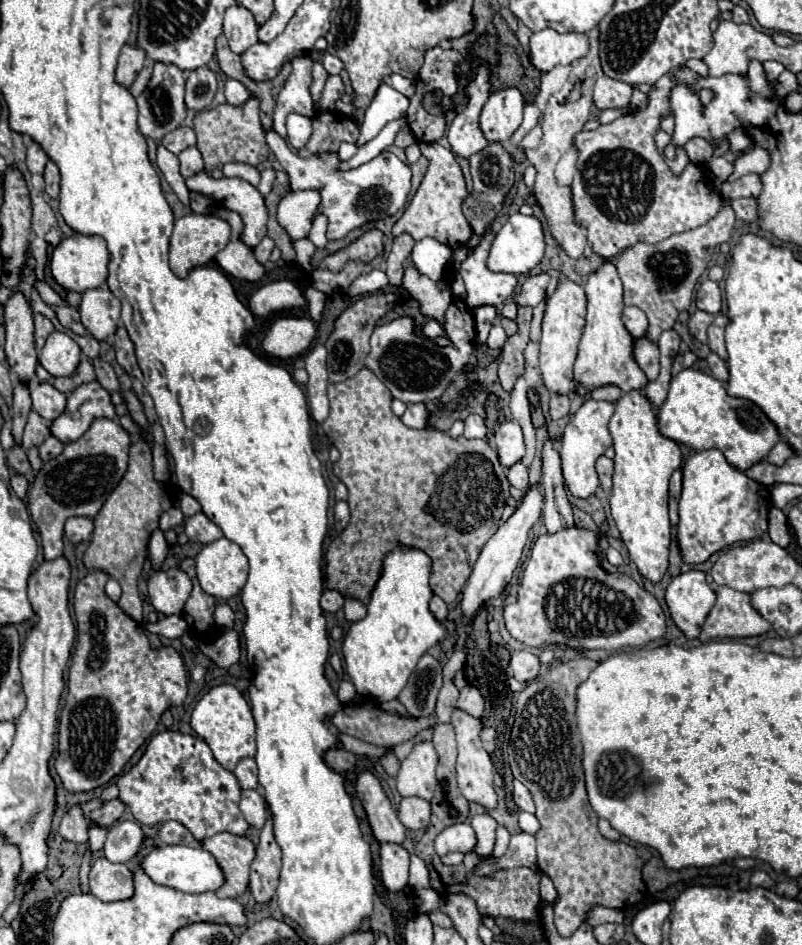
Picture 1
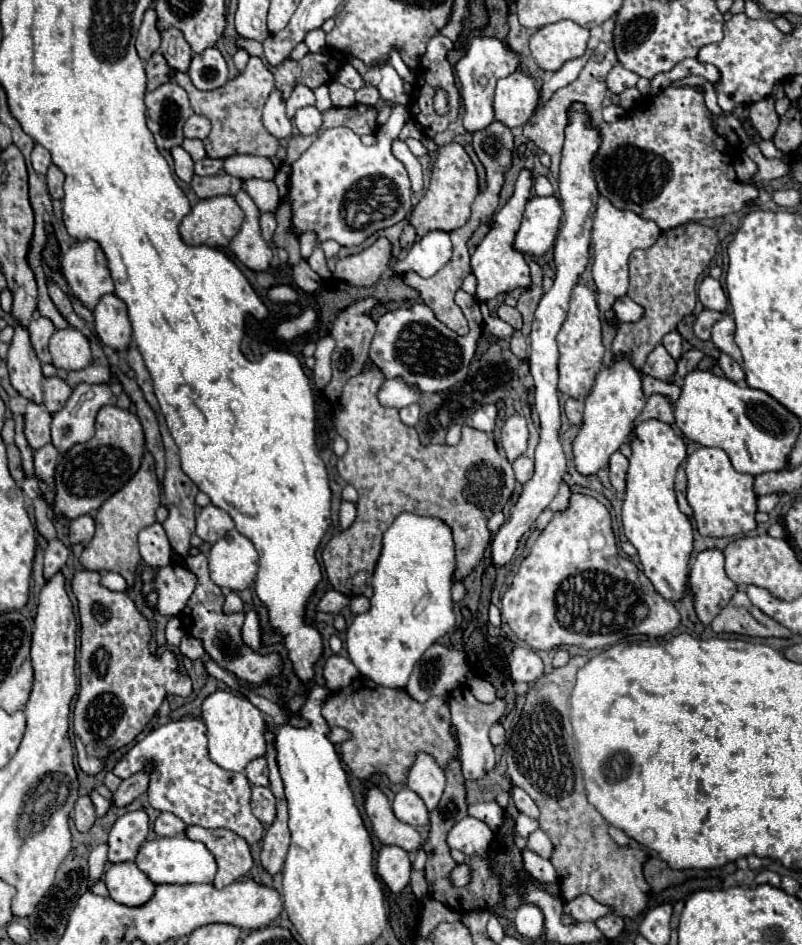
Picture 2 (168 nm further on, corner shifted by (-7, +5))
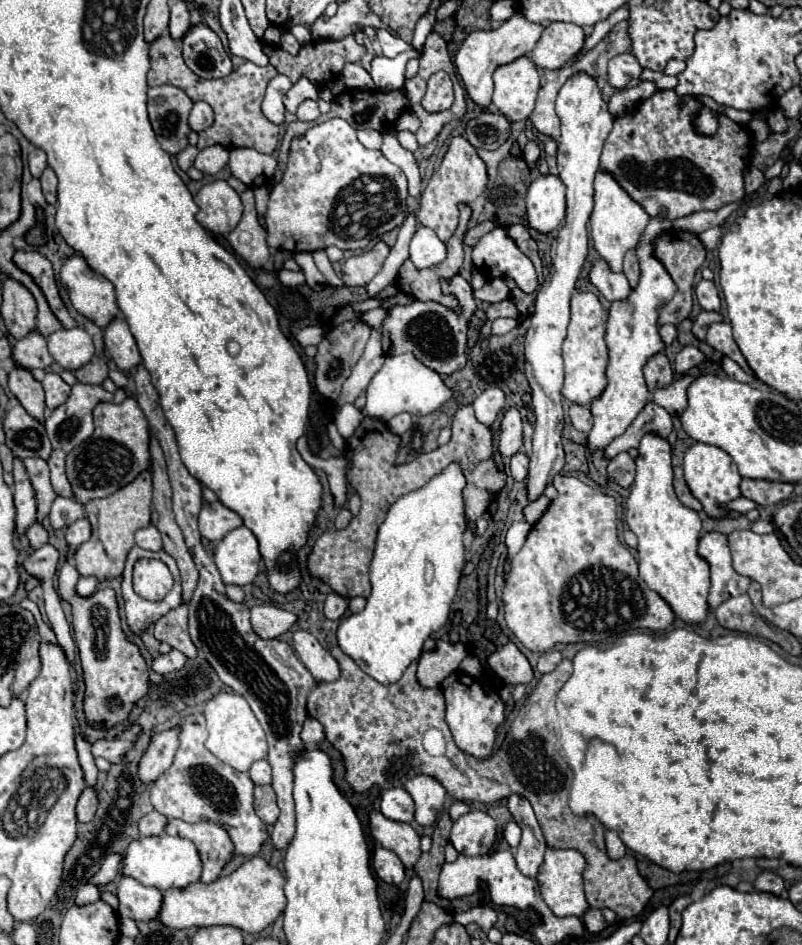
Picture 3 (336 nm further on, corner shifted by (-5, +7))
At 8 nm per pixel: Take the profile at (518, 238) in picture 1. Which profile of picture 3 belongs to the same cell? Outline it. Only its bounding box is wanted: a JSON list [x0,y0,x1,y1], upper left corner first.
[526,175,566,233]

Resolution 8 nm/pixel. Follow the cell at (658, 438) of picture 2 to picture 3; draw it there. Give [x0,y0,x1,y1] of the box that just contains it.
[628,435,710,625]

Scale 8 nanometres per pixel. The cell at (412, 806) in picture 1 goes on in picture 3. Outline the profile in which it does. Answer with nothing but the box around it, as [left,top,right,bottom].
[380,787,414,823]

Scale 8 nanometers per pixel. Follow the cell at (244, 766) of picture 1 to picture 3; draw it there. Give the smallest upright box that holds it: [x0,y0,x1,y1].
[248,761,272,785]

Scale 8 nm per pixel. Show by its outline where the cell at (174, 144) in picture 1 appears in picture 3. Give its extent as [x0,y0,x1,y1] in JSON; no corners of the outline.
[190,101,214,131]

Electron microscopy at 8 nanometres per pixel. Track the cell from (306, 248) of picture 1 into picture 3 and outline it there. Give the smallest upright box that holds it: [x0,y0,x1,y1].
[312,251,344,287]

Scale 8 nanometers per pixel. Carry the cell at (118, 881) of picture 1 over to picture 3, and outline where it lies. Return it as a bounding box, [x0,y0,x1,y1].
[118,877,162,921]

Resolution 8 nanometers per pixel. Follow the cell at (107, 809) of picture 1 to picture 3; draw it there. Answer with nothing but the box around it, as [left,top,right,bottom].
[138,725,178,783]

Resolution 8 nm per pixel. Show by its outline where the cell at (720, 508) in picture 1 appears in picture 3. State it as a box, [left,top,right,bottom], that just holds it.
[684,443,740,517]

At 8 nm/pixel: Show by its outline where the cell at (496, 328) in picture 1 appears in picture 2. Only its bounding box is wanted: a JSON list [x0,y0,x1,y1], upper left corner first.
[482,305,514,339]

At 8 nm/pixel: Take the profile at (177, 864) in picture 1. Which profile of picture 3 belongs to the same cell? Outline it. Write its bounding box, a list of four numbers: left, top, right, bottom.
[122,835,202,891]

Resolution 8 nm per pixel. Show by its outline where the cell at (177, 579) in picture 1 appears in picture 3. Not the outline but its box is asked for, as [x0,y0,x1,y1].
[122,547,182,635]

